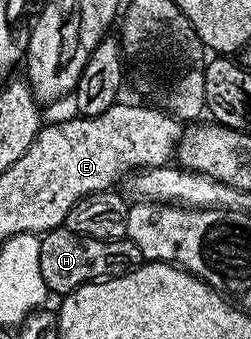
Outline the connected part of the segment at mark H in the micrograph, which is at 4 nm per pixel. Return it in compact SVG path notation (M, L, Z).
M61 227L45 233L41 241L40 273L43 275L43 285L58 292L57 294L74 292L80 286L92 284L95 280L110 280L114 276L123 276L136 271L144 263L140 246L136 246L129 238L97 240Z

